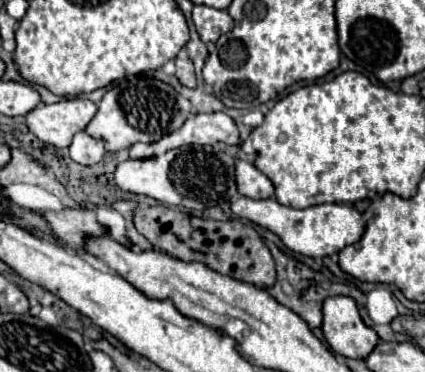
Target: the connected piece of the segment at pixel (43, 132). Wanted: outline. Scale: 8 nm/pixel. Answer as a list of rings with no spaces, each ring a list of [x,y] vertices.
[[[75,98],[57,104],[39,104],[27,114],[27,128],[45,144],[67,148],[73,136],[91,122],[97,106],[91,100]]]

